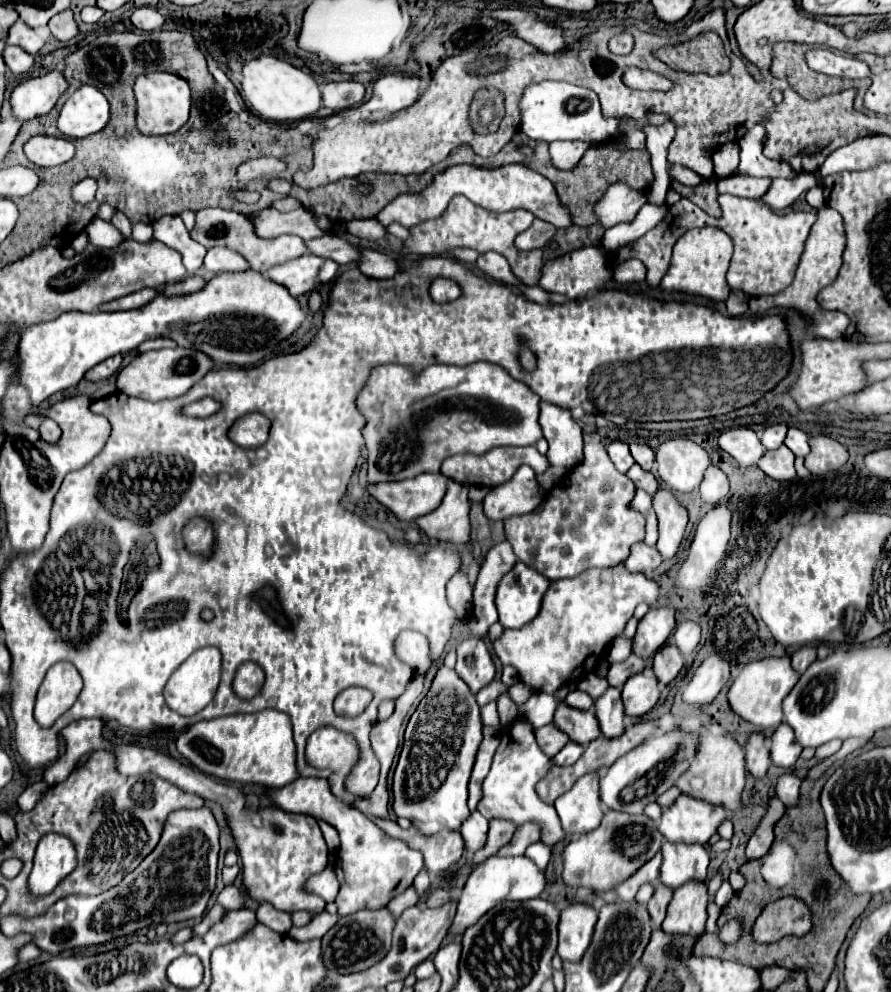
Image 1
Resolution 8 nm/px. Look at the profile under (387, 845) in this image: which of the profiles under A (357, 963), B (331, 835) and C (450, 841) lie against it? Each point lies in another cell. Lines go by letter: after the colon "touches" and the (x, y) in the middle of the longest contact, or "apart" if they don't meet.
A: touches (360, 909)
B: touches (335, 829)
C: touches (400, 839)

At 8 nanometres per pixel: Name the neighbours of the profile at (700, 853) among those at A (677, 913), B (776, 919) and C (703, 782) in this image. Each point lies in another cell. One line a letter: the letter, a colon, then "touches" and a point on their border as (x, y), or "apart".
A: touches (688, 881)
B: apart
C: apart

